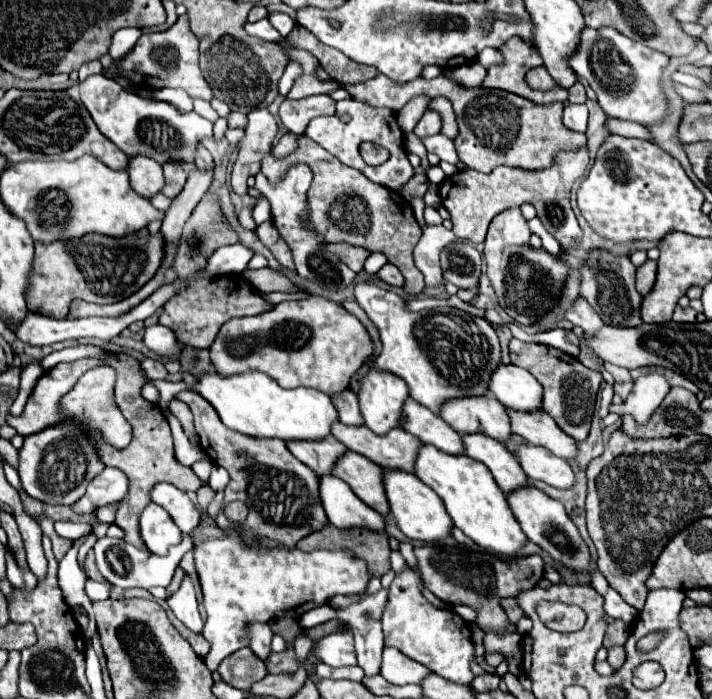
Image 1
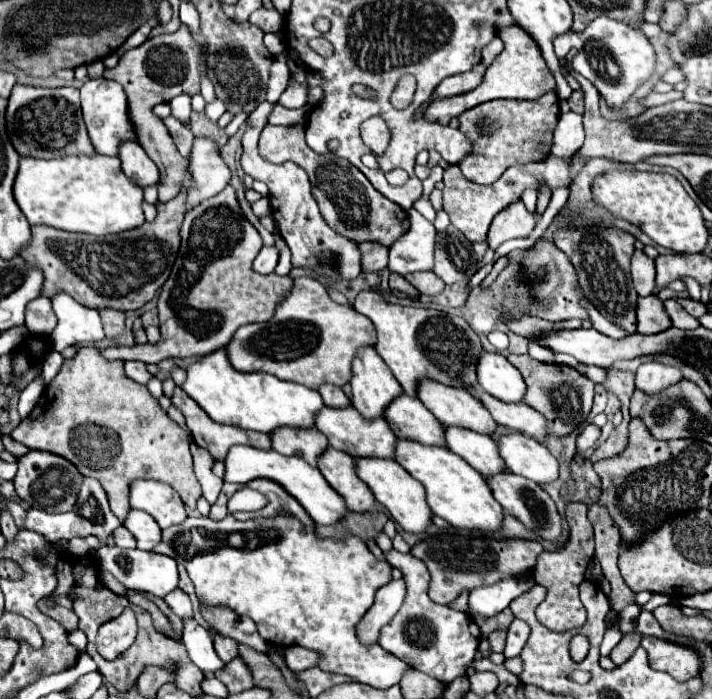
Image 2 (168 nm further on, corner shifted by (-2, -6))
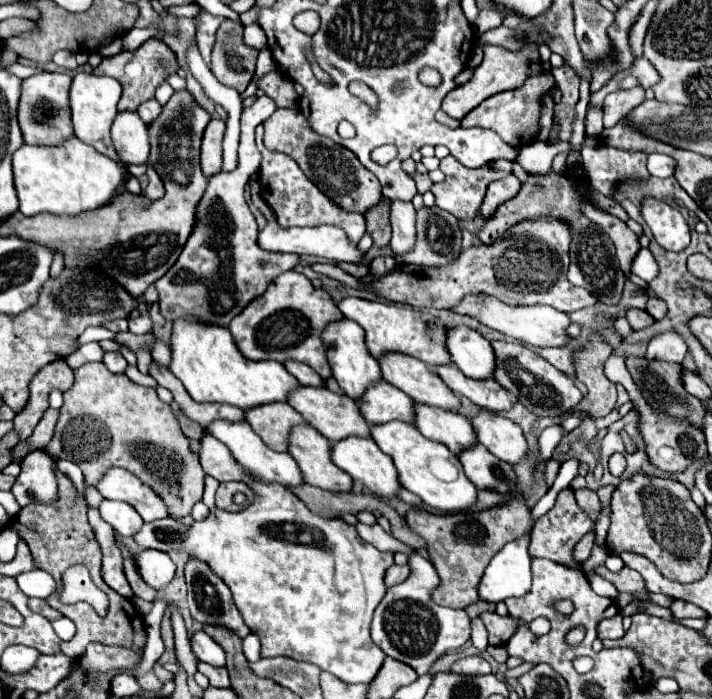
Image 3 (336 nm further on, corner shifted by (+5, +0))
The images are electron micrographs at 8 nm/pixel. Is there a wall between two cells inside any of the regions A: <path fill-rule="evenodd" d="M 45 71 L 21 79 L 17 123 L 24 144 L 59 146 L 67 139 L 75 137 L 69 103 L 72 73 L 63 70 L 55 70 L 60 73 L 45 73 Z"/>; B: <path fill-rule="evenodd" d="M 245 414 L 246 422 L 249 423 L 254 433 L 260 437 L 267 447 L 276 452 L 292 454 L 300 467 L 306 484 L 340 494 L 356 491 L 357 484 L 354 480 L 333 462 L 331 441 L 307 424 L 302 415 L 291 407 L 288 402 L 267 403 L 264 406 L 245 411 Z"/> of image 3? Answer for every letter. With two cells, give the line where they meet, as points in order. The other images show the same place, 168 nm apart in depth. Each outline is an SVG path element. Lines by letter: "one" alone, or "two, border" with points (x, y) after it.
A: one
B: two, border (306, 424), (299, 424), (291, 431), (287, 451)

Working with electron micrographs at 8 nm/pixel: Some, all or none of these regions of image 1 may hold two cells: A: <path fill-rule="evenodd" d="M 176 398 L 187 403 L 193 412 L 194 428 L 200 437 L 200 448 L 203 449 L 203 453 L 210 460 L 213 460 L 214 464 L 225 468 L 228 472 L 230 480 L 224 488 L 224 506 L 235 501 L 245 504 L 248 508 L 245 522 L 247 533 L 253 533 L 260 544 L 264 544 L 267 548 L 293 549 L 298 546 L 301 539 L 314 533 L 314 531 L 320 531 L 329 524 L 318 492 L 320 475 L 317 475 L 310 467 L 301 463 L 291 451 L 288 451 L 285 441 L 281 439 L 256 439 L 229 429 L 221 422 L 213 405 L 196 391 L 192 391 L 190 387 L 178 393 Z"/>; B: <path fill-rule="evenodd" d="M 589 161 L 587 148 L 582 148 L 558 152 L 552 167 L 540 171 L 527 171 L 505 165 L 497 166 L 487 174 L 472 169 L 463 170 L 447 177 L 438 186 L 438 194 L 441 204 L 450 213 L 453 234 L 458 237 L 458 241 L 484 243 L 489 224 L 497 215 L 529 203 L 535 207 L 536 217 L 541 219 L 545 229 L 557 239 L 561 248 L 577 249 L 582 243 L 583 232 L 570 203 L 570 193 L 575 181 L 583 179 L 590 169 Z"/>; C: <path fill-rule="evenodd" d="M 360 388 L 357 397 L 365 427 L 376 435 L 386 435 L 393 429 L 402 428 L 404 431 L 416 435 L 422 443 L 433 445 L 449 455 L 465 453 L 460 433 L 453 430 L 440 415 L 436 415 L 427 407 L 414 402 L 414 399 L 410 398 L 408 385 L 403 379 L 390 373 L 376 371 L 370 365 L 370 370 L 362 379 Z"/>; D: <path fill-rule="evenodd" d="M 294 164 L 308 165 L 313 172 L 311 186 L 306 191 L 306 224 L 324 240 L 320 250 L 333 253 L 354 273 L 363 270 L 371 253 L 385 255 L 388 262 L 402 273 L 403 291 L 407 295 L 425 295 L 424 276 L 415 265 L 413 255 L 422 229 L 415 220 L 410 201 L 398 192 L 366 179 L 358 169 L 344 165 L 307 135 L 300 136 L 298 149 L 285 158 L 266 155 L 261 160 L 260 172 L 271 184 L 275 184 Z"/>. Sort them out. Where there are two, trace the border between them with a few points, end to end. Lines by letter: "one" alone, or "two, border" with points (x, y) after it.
A: one
B: one
C: two, border (410, 398), (402, 405), (401, 427)
D: two, border (325, 243), (347, 242), (363, 247), (369, 254)

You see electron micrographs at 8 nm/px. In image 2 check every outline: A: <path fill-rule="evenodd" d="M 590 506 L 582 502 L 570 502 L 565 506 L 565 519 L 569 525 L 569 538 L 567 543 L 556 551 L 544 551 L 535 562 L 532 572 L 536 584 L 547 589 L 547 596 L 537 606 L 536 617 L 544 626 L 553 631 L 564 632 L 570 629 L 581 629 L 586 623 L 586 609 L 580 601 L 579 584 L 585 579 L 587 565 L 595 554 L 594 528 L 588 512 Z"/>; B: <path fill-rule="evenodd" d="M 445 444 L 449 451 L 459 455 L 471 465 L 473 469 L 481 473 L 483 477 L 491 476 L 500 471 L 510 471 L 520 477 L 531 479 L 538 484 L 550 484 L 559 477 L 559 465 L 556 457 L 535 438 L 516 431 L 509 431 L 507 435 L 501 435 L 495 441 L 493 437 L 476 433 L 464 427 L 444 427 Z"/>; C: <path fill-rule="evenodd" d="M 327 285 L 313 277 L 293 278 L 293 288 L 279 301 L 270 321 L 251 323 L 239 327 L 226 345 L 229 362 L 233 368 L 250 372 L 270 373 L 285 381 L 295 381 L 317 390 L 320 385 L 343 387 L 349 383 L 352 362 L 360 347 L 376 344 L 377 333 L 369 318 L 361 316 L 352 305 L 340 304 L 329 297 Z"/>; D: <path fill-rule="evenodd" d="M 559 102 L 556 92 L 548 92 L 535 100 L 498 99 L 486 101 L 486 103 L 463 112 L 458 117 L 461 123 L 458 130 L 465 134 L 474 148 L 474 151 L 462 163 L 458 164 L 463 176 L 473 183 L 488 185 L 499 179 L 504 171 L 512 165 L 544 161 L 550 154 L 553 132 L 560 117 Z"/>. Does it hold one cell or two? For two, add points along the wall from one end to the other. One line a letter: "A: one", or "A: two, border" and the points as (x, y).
A: one
B: two, border (496, 441), (498, 454), (506, 469)
C: one
D: one

